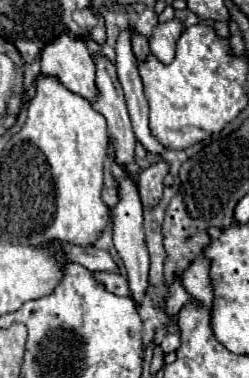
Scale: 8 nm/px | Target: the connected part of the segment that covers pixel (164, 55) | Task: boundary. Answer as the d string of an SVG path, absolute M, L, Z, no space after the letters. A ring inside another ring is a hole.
M172 18L154 28L152 40L150 40L150 50L154 56L158 56L158 60L168 64L174 58L174 46L176 46L176 40L178 40L182 28L184 28L184 24L178 18Z

